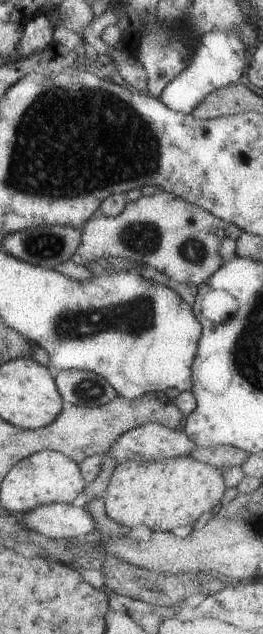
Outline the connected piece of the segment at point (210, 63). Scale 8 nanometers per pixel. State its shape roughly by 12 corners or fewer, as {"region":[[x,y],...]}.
{"region":[[202,34],[189,64],[159,95],[188,115],[242,79],[240,34]]}

